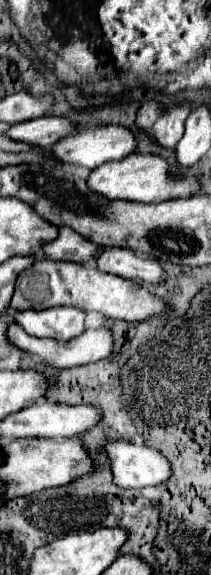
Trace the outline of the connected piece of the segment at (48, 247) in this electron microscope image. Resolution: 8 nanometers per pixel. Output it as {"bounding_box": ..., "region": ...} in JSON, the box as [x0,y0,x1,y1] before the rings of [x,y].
{"bounding_box":[42,227,96,265],"region":[[[58,227],[58,237],[54,241],[42,243],[42,255],[52,261],[76,261],[92,265],[96,251],[96,243],[86,241],[70,227]]]}

